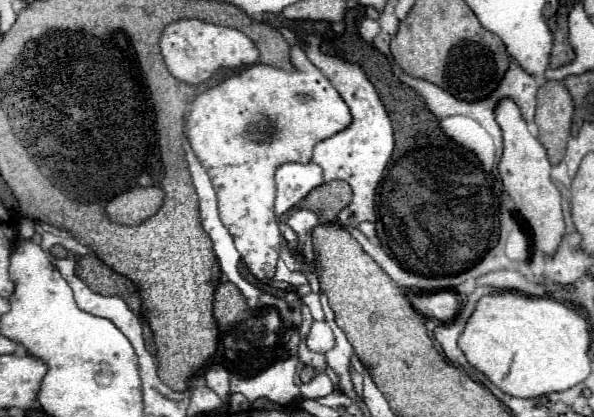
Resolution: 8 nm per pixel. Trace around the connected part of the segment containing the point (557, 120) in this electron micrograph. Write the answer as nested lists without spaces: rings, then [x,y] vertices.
[[[546,82],[538,90],[536,126],[538,140],[548,152],[550,164],[558,164],[564,158],[566,142],[570,138],[570,124],[574,114],[574,102],[562,82]]]

